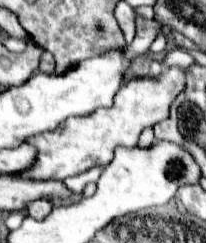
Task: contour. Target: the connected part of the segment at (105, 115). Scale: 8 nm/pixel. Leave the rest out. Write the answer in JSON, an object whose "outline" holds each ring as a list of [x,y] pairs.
{"outline":[[[178,66],[164,70],[154,78],[146,76],[126,82],[126,86],[118,90],[114,104],[110,108],[98,108],[88,116],[68,118],[54,132],[44,132],[28,140],[30,144],[36,144],[38,158],[36,158],[36,168],[32,168],[32,172],[24,172],[24,176],[34,176],[36,180],[64,180],[68,176],[78,176],[92,166],[104,168],[106,164],[112,162],[114,150],[118,146],[134,148],[144,128],[154,128],[158,122],[166,120],[170,104],[184,88],[186,88],[186,72]]]}

